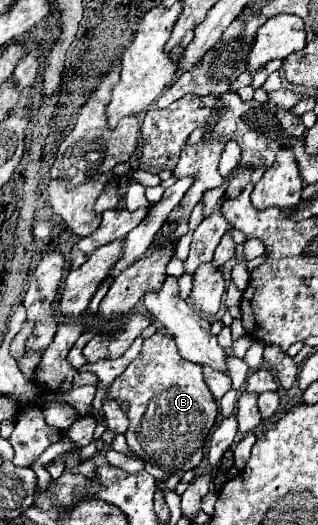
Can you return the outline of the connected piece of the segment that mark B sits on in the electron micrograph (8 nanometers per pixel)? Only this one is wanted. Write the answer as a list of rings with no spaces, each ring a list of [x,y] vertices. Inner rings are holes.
[[[157,331],[153,337],[145,339],[141,355],[131,361],[131,365],[111,383],[109,399],[117,401],[119,405],[127,405],[127,419],[129,429],[125,433],[129,449],[141,457],[145,463],[157,465],[167,473],[183,473],[195,469],[205,453],[205,441],[215,425],[219,405],[213,399],[209,387],[203,381],[201,365],[185,361],[177,349],[174,338],[167,333]]]

